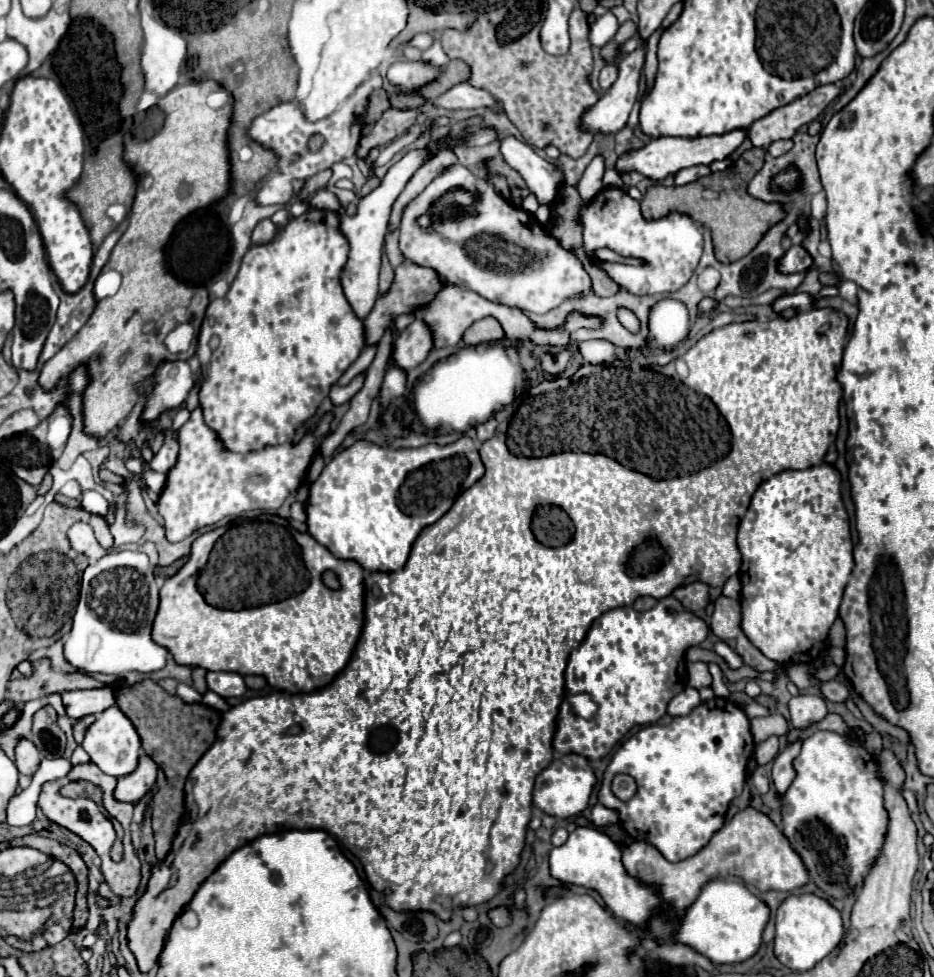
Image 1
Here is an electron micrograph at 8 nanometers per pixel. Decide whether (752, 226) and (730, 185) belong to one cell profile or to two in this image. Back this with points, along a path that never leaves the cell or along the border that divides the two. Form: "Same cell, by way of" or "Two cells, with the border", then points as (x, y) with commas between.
Same cell, by way of (741, 206)

